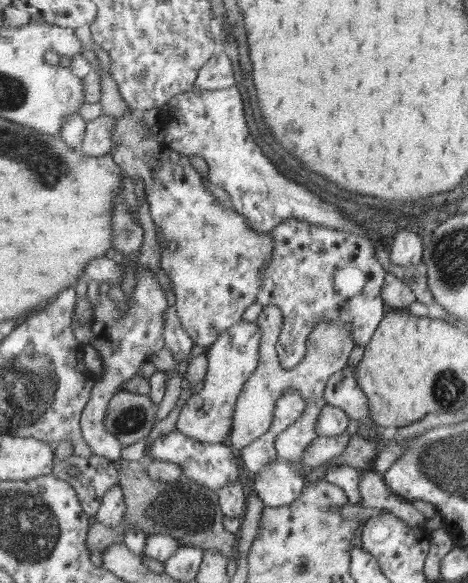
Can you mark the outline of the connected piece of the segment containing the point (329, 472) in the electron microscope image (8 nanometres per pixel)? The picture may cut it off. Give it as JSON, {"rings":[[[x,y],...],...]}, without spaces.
{"rings":[[[323,464],[322,466],[326,466],[324,470],[324,477],[323,479],[326,481],[330,481],[330,483],[334,483],[334,485],[338,485],[340,489],[342,489],[344,495],[344,502],[348,504],[356,504],[359,503],[361,500],[361,494],[359,491],[359,483],[361,482],[363,472],[351,465],[329,465]]]}

